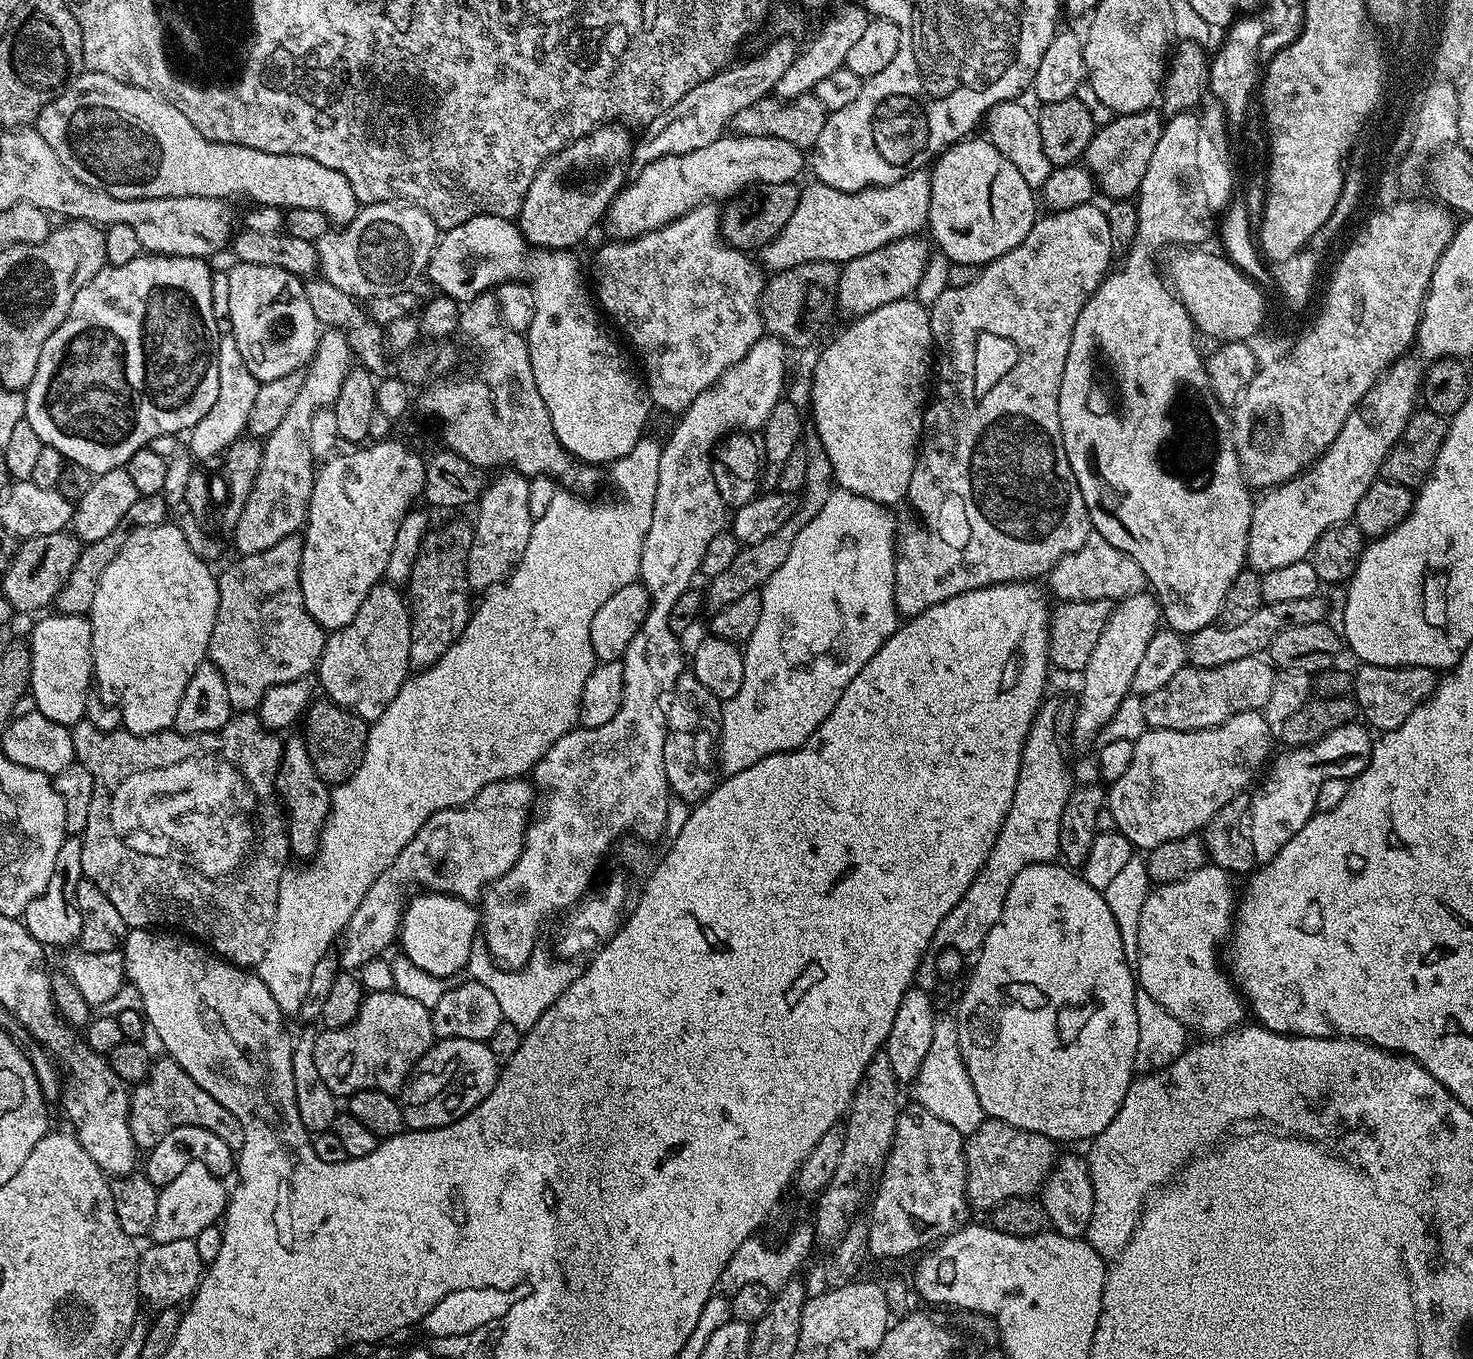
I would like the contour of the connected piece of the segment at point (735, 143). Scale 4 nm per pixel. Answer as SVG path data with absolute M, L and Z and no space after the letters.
M725 134L720 136L710 146L702 150L694 150L690 154L678 156L663 156L650 164L645 164L639 169L640 173L633 175L621 188L620 193L612 199L612 204L606 213L606 224L613 232L617 241L635 240L638 236L644 236L647 232L658 230L666 226L670 221L677 220L699 204L715 201L715 196L735 197L747 184L759 186L761 184L791 184L806 168L805 153L792 142L786 142L784 138L772 136L756 137L737 134Z

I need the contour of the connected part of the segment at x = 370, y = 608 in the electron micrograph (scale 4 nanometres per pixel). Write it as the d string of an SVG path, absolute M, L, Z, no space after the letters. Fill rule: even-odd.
M387 582L375 584L366 594L362 606L358 606L358 614L346 626L335 629L325 639L324 649L318 665L318 684L323 695L333 700L346 711L361 716L369 722L378 719L390 706L390 702L398 694L398 690L410 675L410 638L412 637L412 617L410 604L400 597L401 589Z

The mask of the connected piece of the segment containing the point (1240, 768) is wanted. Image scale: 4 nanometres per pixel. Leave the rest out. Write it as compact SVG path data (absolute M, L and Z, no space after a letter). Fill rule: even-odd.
M1263 711L1234 714L1234 718L1206 730L1179 732L1178 730L1158 730L1154 728L1142 733L1134 742L1134 762L1130 762L1130 770L1126 770L1126 774L1122 774L1122 778L1115 780L1106 792L1106 807L1110 810L1110 814L1114 814L1116 831L1122 833L1130 841L1133 849L1136 850L1140 850L1140 848L1141 850L1147 850L1154 846L1162 846L1162 842L1170 842L1174 838L1199 833L1208 825L1210 818L1214 818L1214 814L1218 814L1218 810L1222 810L1222 806L1226 806L1226 802L1230 802L1230 798L1234 798L1239 792L1245 791L1249 787L1247 784L1255 778L1256 771L1260 767L1262 767L1261 769L1265 767L1266 761L1264 762L1264 759L1267 758L1268 751L1272 748L1272 740L1274 744L1273 729L1268 721L1264 719Z

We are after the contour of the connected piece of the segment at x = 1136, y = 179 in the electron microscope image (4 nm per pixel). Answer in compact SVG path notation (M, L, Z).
M1150 107L1145 112L1117 115L1108 124L1097 127L1082 160L1092 174L1095 187L1099 191L1101 188L1109 201L1132 198L1139 193L1142 178L1146 178L1146 166L1150 166L1150 158L1154 158L1154 146L1158 146L1165 123L1161 113L1155 107Z

